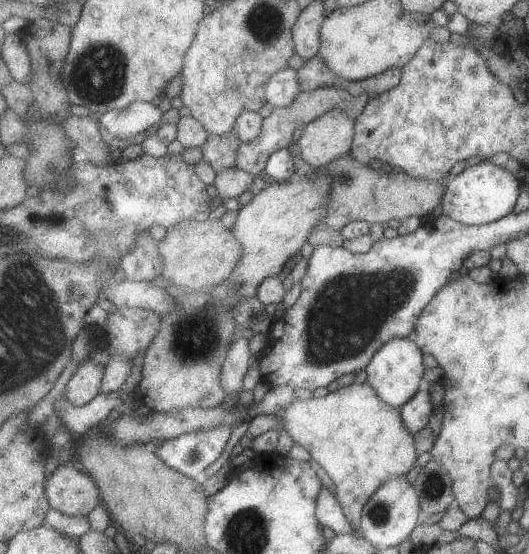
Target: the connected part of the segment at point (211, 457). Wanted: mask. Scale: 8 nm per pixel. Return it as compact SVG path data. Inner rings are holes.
M222 425L186 433L158 444L154 452L168 466L196 480L196 476L222 454L230 429L228 425Z

